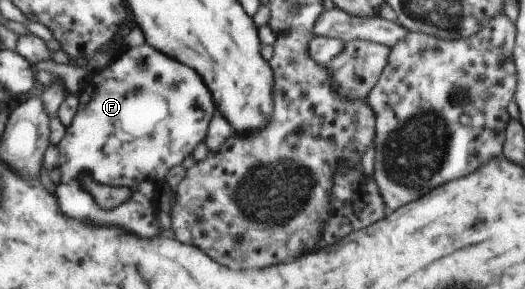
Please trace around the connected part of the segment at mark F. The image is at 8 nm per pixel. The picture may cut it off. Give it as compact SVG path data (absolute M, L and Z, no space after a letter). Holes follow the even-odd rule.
M146 42L141 46L123 49L117 59L106 69L98 72L94 82L82 91L80 110L74 124L67 128L67 135L58 144L58 168L61 171L61 182L56 190L64 212L78 220L88 220L94 224L116 224L124 230L136 233L144 238L162 236L162 224L156 216L154 198L158 194L158 184L166 182L166 176L204 140L206 128L217 108L212 100L210 90L202 77L188 65L184 66L178 59L166 56L164 52ZM82 176L92 176L100 184L128 186L134 190L132 200L118 208L108 211L100 206L99 201L84 188Z

